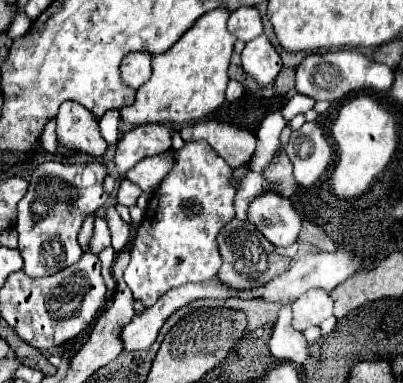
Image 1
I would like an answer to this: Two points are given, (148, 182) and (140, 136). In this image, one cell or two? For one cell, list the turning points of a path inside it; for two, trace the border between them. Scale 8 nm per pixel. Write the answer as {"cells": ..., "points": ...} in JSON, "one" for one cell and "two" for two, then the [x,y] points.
{"cells":"two","points":[[124,179],[127,169],[135,167],[135,165],[140,160],[142,160],[142,158],[157,156],[158,154],[167,152],[168,150],[172,149]]}

